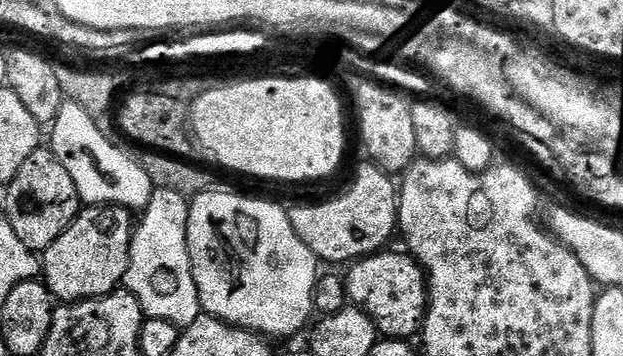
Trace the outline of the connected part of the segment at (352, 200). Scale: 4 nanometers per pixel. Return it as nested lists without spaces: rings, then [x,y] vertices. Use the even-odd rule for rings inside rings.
[[[366,165],[355,175],[348,191],[336,199],[315,203],[312,207],[291,207],[291,224],[314,253],[316,259],[327,263],[350,265],[386,248],[397,231],[397,183],[386,171]],[[327,262],[327,263],[326,263]]]

